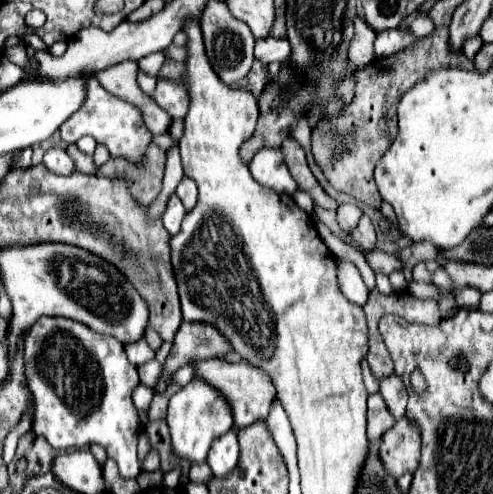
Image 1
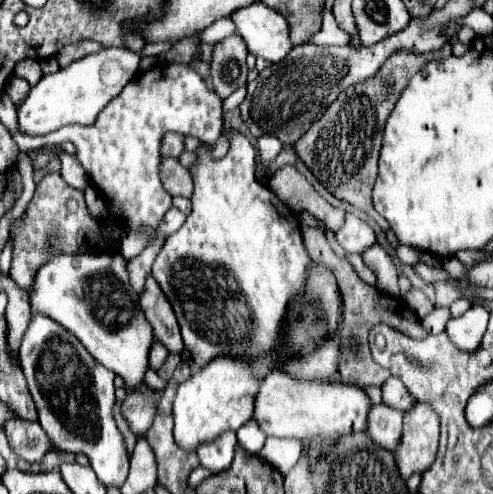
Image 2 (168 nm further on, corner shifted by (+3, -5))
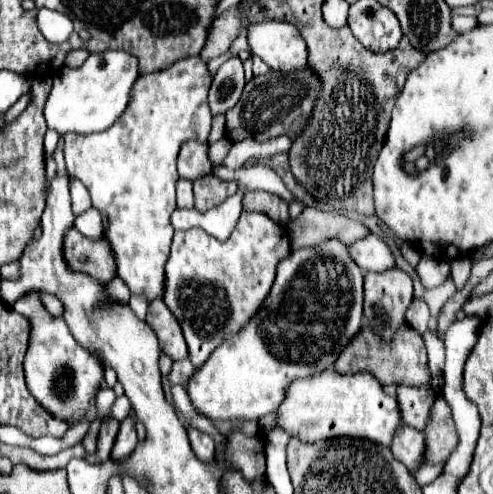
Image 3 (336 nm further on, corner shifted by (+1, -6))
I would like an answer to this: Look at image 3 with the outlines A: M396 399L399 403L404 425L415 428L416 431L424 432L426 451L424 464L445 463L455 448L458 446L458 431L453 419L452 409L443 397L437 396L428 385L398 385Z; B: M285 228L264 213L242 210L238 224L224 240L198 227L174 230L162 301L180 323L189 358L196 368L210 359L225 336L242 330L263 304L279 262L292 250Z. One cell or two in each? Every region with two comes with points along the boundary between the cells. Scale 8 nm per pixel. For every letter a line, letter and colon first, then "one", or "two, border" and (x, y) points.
A: two, border (438, 396), (429, 411), (429, 419), (424, 432)
B: one

